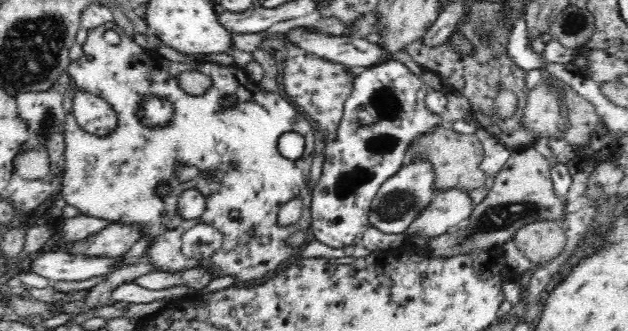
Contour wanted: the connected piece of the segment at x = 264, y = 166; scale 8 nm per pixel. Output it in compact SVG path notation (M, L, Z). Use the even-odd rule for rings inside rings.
M100 25L98 28L94 29L87 29L86 40L84 41L84 44L81 44L82 56L76 60L70 60L66 71L70 77L72 77L73 84L77 87L77 89L100 96L105 102L111 104L113 110L117 113L117 120L120 124L116 126L116 129L108 138L99 138L89 132L86 132L77 124L77 122L65 122L63 140L66 148L65 165L61 178L61 198L64 198L70 206L76 206L76 208L79 208L80 215L109 220L116 223L132 224L133 226L143 226L143 228L146 229L144 236L148 234L155 234L158 236L155 243L153 243L153 245L146 251L146 257L150 262L152 262L152 264L155 265L155 270L178 272L183 271L184 269L189 269L190 267L197 267L200 264L200 266L210 269L212 273L216 273L216 276L230 276L230 274L233 274L239 278L239 281L242 282L245 280L260 278L261 276L264 276L264 274L270 274L272 270L276 270L281 262L290 258L290 256L292 256L292 254L294 254L297 250L297 248L289 249L286 247L286 245L284 245L284 240L297 230L306 230L306 227L311 227L310 203L312 190L306 190L306 178L310 172L310 165L316 155L314 150L314 134L312 133L312 126L310 126L308 118L304 115L304 113L300 113L291 102L288 102L287 98L283 94L264 93L264 91L260 89L258 83L252 83L248 79L246 72L241 67L233 65L223 66L220 63L211 63L208 61L173 62L163 58L156 50L142 49L142 47L140 47L132 37L128 37L121 31L119 32L120 42L117 44L108 43L106 38L104 38L106 31L107 29L104 25ZM186 71L201 72L202 74L210 77L212 85L210 85L210 88L208 88L202 96L191 96L178 88L178 81L176 81L176 77L181 72ZM231 97L234 99L232 106L230 103L225 102ZM285 132L298 132L298 134L301 134L305 138L305 150L301 158L298 158L297 160L289 160L288 158L284 158L284 156L280 155L280 152L278 151L278 139ZM232 160L234 160L234 162L238 162L238 168L236 168L236 170L230 168L229 162L232 162ZM177 162L190 164L190 166L196 166L199 170L198 176L195 176L192 180L188 180L188 182L178 182L173 177L174 164ZM160 184L167 184L168 191L166 194L162 195L162 193L158 191L158 186L160 186ZM190 189L196 189L205 200L204 215L201 218L198 218L198 220L184 220L184 218L182 218L182 216L178 213L178 198L182 196L182 192L184 192L184 190ZM294 198L300 198L300 200L302 200L302 213L300 214L300 218L298 218L298 222L290 224L289 226L288 224L284 226L284 224L280 224L280 222L278 222L278 210L280 210L286 202L290 202L290 200L294 200ZM198 224L210 225L213 228L218 229L223 234L223 246L220 250L212 254L208 260L194 259L182 252L182 235L186 232L186 230L192 229Z

